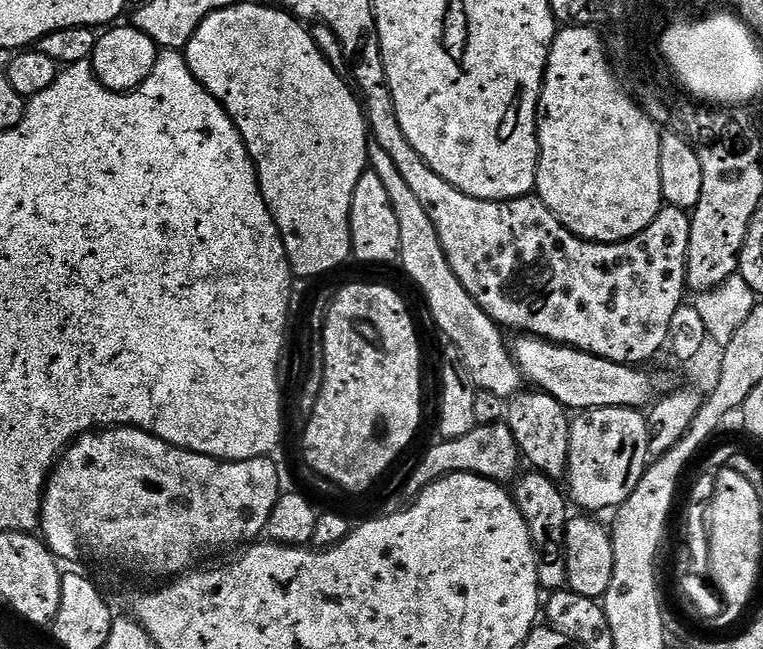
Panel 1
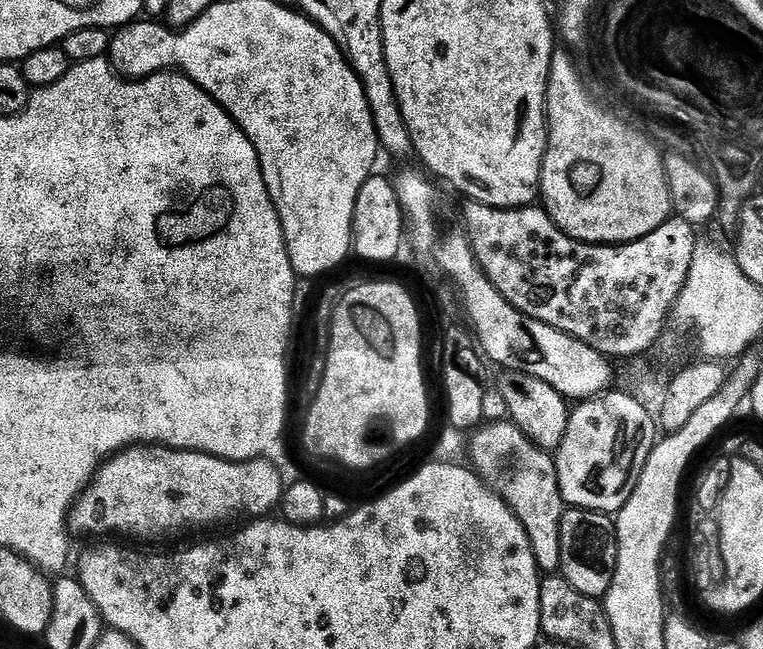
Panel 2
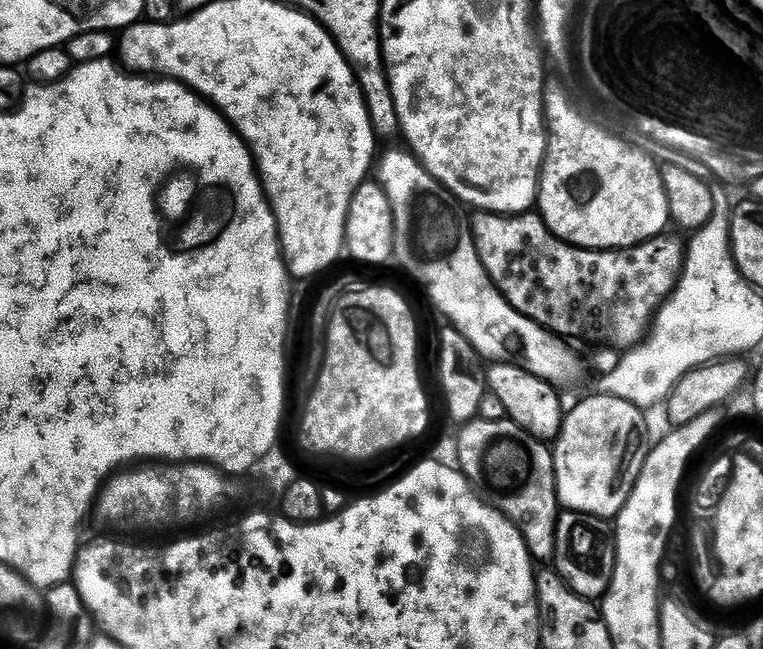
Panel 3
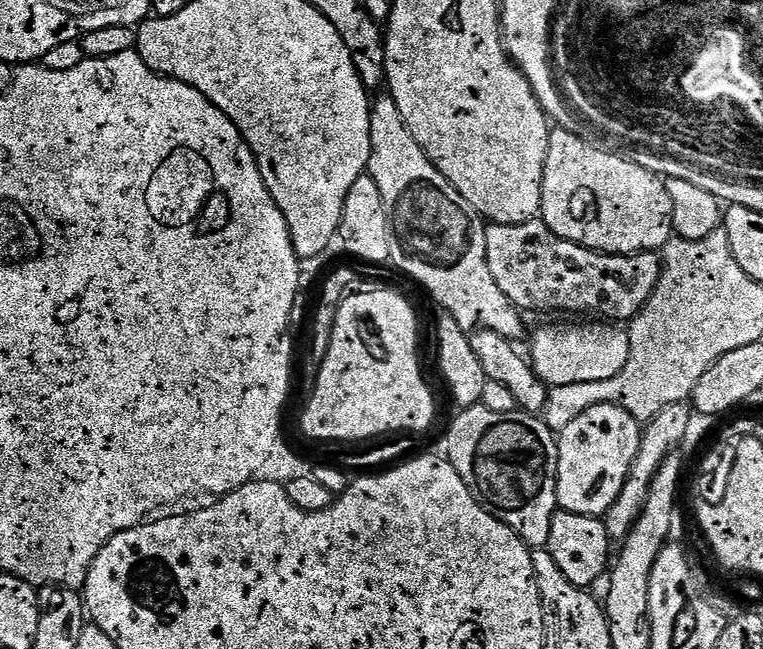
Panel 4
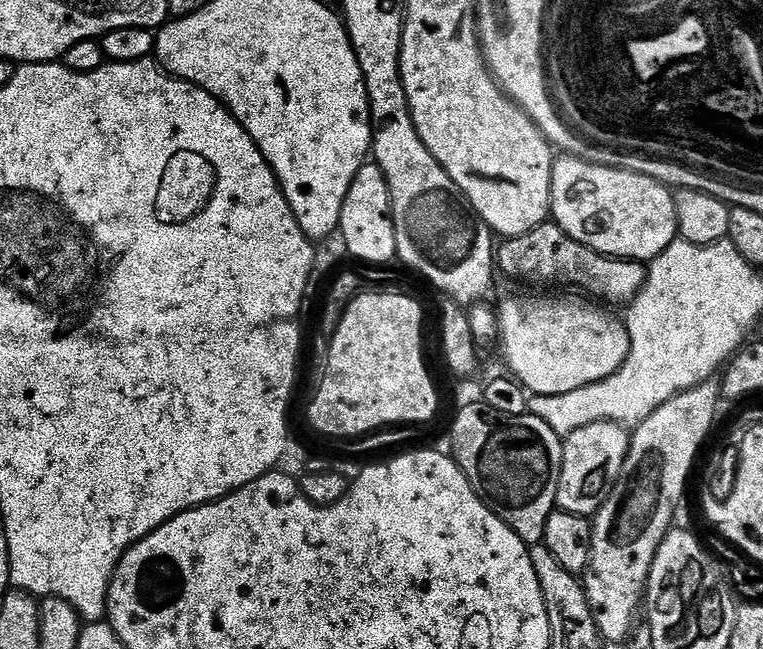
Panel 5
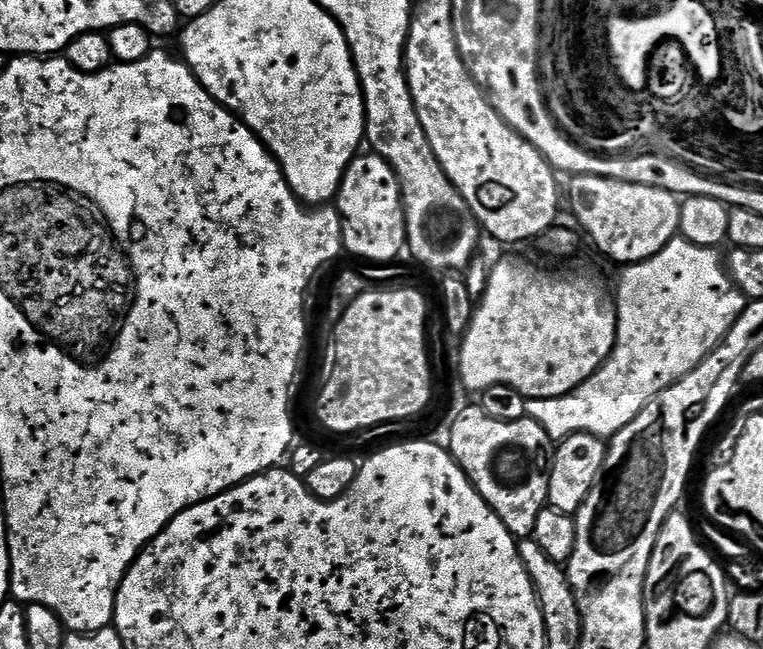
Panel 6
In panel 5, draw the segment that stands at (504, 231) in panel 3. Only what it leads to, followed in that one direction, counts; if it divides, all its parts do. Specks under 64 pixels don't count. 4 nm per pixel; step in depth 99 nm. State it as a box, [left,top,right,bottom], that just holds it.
[494,222,648,306]

